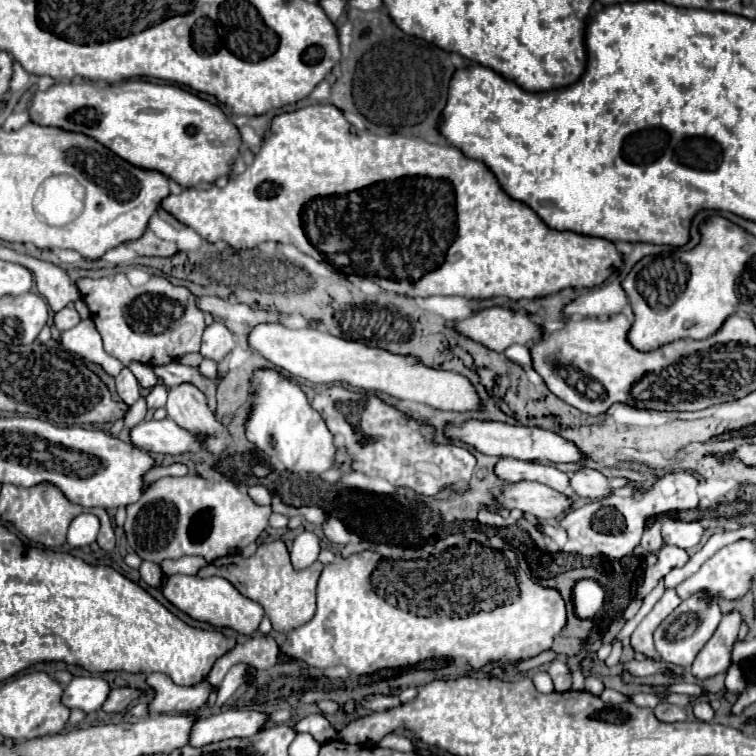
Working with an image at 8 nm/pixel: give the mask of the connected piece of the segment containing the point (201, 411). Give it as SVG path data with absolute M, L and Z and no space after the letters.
M182 383L168 391L166 413L168 419L182 429L210 433L210 437L214 437L214 441L210 441L210 453L218 455L230 443L230 433L216 421L214 413L208 409L204 393L192 383Z

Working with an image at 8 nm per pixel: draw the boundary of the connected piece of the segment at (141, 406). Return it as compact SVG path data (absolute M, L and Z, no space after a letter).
M140 399L140 401L136 401L136 403L128 409L128 413L126 413L126 417L124 417L124 423L126 423L126 427L130 429L130 427L138 425L138 423L144 421L144 419L146 419L146 401Z

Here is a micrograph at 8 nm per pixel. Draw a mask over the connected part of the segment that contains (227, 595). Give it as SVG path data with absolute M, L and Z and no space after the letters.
M168 575L162 593L174 607L188 613L192 619L208 621L214 627L230 627L242 635L254 633L262 621L262 615L264 615L264 609L256 601L240 595L240 591L230 581L226 581L224 577L200 579L196 575L194 577L190 577L190 575Z

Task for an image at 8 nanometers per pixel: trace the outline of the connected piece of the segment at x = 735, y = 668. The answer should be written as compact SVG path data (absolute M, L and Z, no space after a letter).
M730 665L725 677L725 686L729 693L740 694L746 689L746 681L744 679L739 665Z

